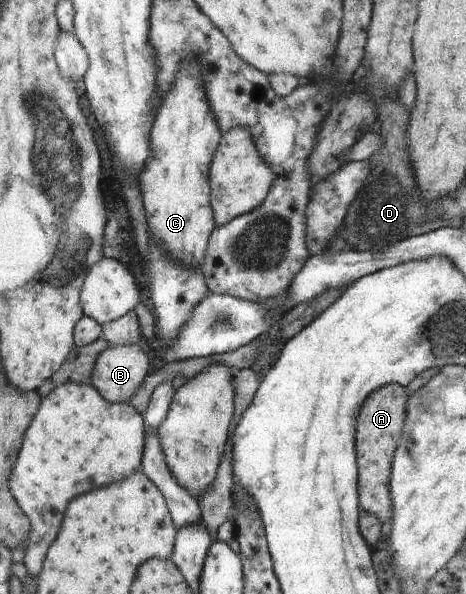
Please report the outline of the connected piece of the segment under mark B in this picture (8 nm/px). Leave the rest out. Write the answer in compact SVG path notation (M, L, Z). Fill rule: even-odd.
M146 345L111 346L99 356L95 387L110 403L131 402L151 371Z

